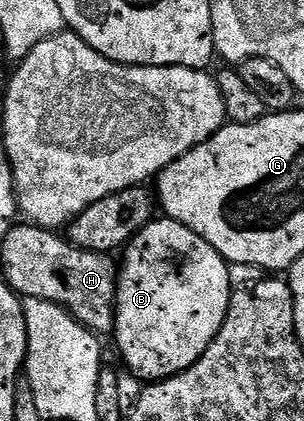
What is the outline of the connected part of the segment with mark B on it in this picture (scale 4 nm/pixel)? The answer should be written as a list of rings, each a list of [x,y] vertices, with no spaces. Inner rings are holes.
[[[155,219],[150,225],[143,227],[143,231],[137,233],[129,242],[123,256],[125,256],[125,262],[123,260],[120,262],[117,279],[117,328],[115,330],[117,349],[121,352],[122,359],[125,360],[124,368],[141,378],[142,382],[166,381],[169,377],[174,377],[190,369],[219,335],[219,331],[227,319],[229,303],[233,300],[235,282],[231,276],[231,266],[224,257],[219,255],[219,251],[215,251],[215,247],[211,247],[211,243],[207,243],[207,239],[195,235],[195,231],[191,231],[191,227],[168,219]]]

